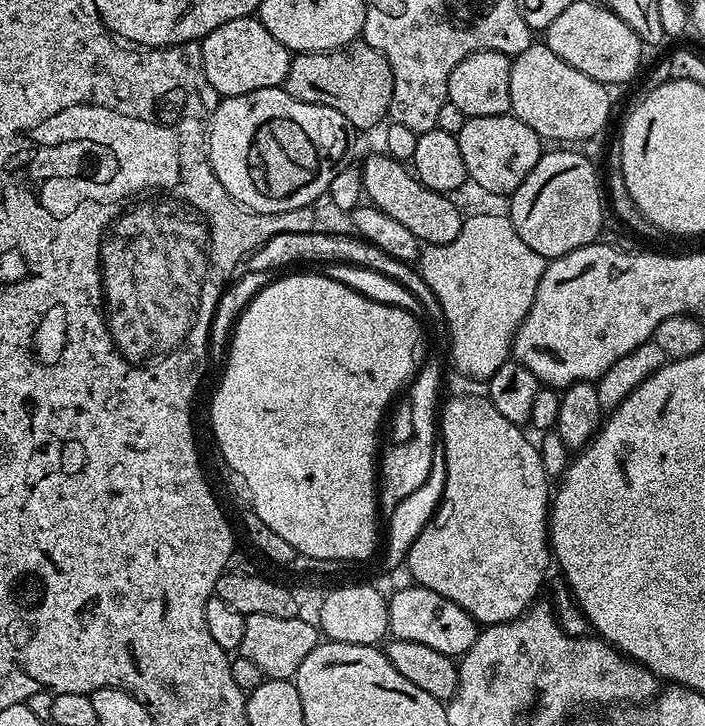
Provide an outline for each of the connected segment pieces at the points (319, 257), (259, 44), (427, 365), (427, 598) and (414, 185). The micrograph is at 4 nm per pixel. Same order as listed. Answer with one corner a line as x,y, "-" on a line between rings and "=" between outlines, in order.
321,230
303,232
302,234
280,234
268,239
260,248
256,249
245,260
245,269
252,272
266,272
288,266
294,262
324,262
323,264
348,263
352,266
364,267
364,269
374,270
392,280
402,284
406,290
414,294
422,306
425,315
429,315
434,321
441,323
443,316
441,306
433,290
426,285
425,279
420,275
419,269
413,265
402,263
400,259
390,257
384,250
379,250
376,246
366,243
359,237
346,234
326,234
=
252,16
234,18
218,26
218,30
199,41
199,46
206,78
220,98
281,87
293,57
293,53
262,26
260,19
=
430,356
425,361
423,359
409,383
408,391
410,390
410,397
407,397
406,400
406,403
410,405
410,416
413,423
412,437
406,442
391,445
389,452
385,454
384,458
382,456
380,460
378,468
377,503
379,513
383,517
390,517
394,508
396,508
406,496
410,496
412,492
415,492
420,486
424,485
426,478
428,478
432,466
432,448
434,448
434,442
438,438
437,422
440,408
438,398
440,394
442,395
443,386
444,367
442,368
441,358
438,356
=
409,586
388,596
388,631
397,640
422,642
422,646
430,646
438,654
460,658
474,646
478,625
473,616
450,602
450,598
442,598
442,594
434,594
429,588
=
378,152
361,163
360,169
365,197
390,218
401,222
421,243
448,245
458,238
464,217
445,193
430,190
401,161

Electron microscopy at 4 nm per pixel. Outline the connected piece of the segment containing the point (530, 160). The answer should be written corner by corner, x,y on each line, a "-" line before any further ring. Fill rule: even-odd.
469,116
462,130
455,133
458,150
462,150
462,162
466,162
468,179
473,180
495,194
509,195
534,170
542,155
542,137
517,116

